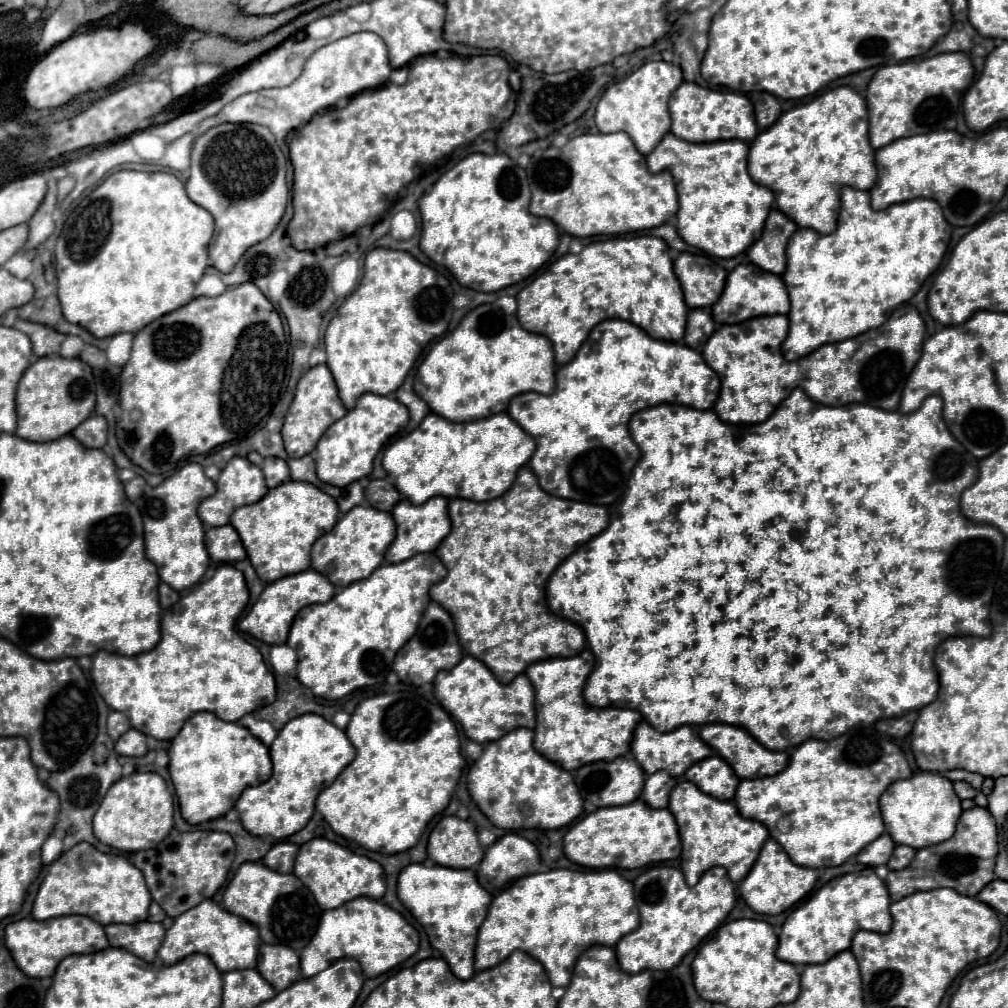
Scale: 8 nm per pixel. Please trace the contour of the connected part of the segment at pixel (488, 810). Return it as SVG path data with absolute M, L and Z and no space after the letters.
M519 727L485 747L483 755L469 771L469 793L477 801L477 807L503 829L559 829L575 821L583 811L583 799L573 783L573 775L539 755L533 749L533 731L525 727Z

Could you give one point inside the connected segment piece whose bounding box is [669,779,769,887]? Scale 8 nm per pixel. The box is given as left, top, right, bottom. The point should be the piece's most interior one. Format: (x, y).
(713, 833)

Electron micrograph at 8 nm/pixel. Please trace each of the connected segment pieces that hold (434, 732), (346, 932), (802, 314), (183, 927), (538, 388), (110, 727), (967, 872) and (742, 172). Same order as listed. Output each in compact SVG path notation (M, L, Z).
M421 687L397 693L369 697L357 705L351 723L345 729L357 757L341 771L341 775L317 797L317 811L325 817L331 829L347 839L357 841L369 851L399 853L415 847L427 823L439 815L451 801L455 785L465 767L461 757L457 727L449 713L437 703L431 691Z
M357 897L337 909L329 909L323 913L317 933L301 953L301 971L305 977L313 977L329 967L333 961L351 957L361 963L365 977L377 977L401 965L417 949L419 931L411 923L407 923L401 913L377 899Z
M843 187L837 229L829 235L821 235L813 229L799 229L787 245L787 271L783 273L783 281L791 297L791 311L789 335L781 345L783 357L793 361L825 343L839 343L881 327L893 309L909 301L923 281L941 265L949 239L951 235L947 233L943 211L933 199L913 199L891 205L885 211L873 211L869 191Z
M205 899L197 907L185 911L183 915L179 915L175 919L173 927L167 931L167 935L163 939L163 945L159 949L159 959L163 965L173 965L187 955L203 953L213 959L213 963L219 967L221 973L225 973L225 971L233 971L233 969L255 967L259 945L261 945L259 931L253 923L225 911L215 901Z
M485 303L469 311L455 331L433 345L419 367L415 389L433 413L461 423L503 413L509 401L525 391L549 395L553 383L555 359L549 339L525 331L517 317Z
M111 711L109 719L107 719L107 733L113 741L117 741L127 729L131 729L129 725L129 719L125 713L119 713L119 711Z
M973 807L969 811L963 811L957 831L951 839L929 845L917 851L913 863L901 871L889 871L885 883L889 887L891 899L899 901L911 893L917 891L931 891L939 887L951 887L961 895L975 897L987 883L995 879L993 867L997 857L997 825L993 815L989 815L983 807Z
M667 133L661 143L647 155L651 173L669 169L677 193L677 231L685 243L705 251L711 257L735 257L747 251L759 237L769 211L773 209L773 191L753 183L747 173L749 145L741 139L689 143Z

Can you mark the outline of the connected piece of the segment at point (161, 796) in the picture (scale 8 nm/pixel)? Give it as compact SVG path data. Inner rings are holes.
M133 773L119 779L109 787L97 815L93 817L95 837L119 851L135 853L143 849L153 849L161 843L173 827L173 797L167 789L167 783L157 773Z

